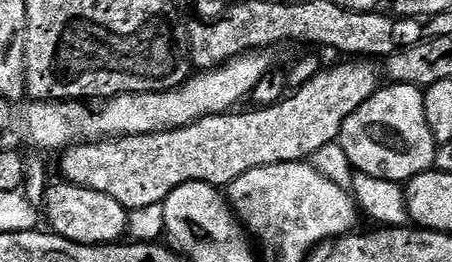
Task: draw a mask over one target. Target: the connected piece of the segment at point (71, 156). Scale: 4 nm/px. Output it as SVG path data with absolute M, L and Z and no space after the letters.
M350 58L342 63L346 64L338 64L335 68L323 67L316 78L312 78L312 82L290 94L287 100L270 104L267 108L258 108L255 112L238 110L233 114L205 116L202 120L195 120L193 124L172 128L168 132L116 136L71 144L61 153L61 179L81 188L108 194L108 198L114 198L116 202L120 202L120 206L133 210L161 204L177 187L193 180L215 186L228 186L236 178L240 178L240 174L248 174L248 170L256 170L260 166L309 161L322 146L337 141L347 118L356 114L356 110L360 110L360 106L364 106L368 98L378 93L378 72L370 65L373 63L369 59Z

